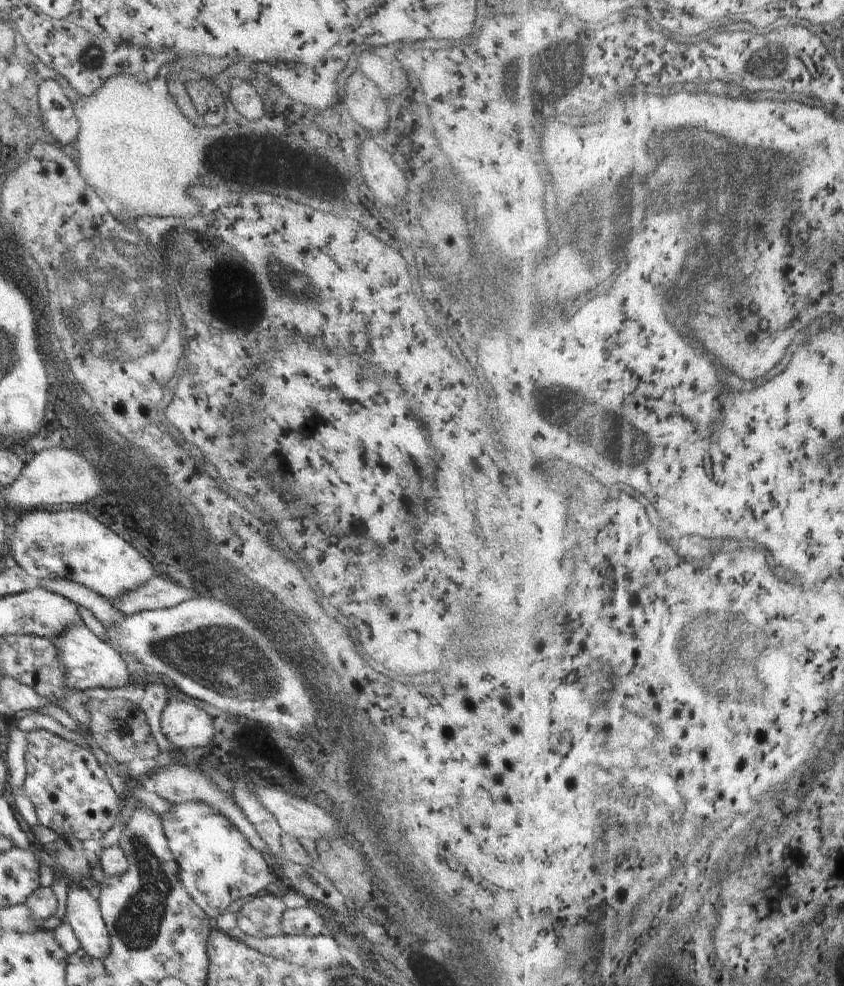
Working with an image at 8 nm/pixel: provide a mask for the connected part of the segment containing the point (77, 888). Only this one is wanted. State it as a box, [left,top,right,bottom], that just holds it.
[65,883,110,960]

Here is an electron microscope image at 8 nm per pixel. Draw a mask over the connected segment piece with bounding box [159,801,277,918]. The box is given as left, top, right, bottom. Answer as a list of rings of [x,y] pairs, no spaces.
[[[202,801],[172,804],[159,817],[170,852],[178,865],[177,877],[209,918],[226,913],[234,900],[262,894],[268,884],[277,883],[268,860],[249,844],[229,818],[209,804]]]

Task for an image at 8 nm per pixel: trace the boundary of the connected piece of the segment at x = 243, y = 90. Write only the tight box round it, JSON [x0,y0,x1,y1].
[228,78,264,120]

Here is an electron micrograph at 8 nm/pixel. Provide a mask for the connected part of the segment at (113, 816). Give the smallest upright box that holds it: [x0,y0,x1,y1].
[24,729,123,840]

